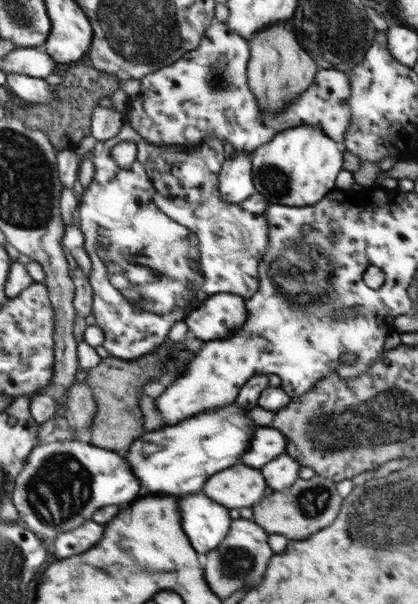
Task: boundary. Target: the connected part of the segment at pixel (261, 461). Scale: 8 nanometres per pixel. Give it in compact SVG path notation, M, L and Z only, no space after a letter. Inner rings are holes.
M256 427L256 441L252 441L252 449L248 449L248 457L244 457L244 465L252 465L260 469L286 453L286 437L278 429L272 427Z

